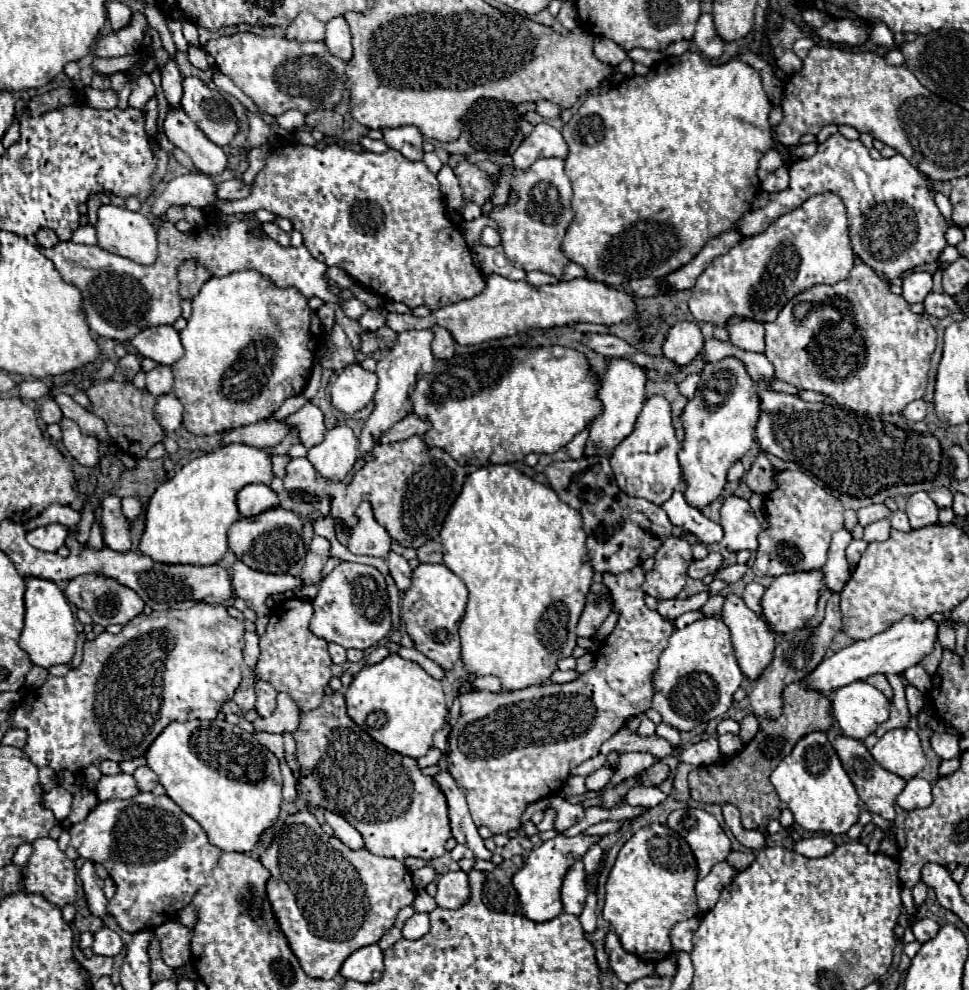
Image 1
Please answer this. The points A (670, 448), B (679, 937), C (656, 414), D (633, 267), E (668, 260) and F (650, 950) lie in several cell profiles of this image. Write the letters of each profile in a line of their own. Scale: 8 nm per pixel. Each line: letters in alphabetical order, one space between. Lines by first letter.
A C
B
D E
F

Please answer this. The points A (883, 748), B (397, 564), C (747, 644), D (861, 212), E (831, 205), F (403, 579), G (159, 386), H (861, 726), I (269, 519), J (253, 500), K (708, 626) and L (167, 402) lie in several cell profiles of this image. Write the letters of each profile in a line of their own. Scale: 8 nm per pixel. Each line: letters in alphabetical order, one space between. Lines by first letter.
A
B F
C
D
E
G
H
I
J
K
L

